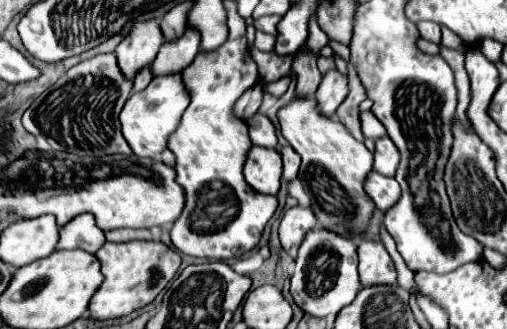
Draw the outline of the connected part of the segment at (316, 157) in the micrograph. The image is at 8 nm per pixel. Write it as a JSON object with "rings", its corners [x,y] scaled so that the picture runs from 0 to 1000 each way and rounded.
{"rings":[[[578,295],[546,337],[546,356],[554,410],[594,471],[590,550],[609,581],[613,635],[629,684],[700,726],[740,635],[716,581],[716,550],[736,502],[736,465],[712,429],[700,429],[665,356],[637,350],[617,295]]]}

